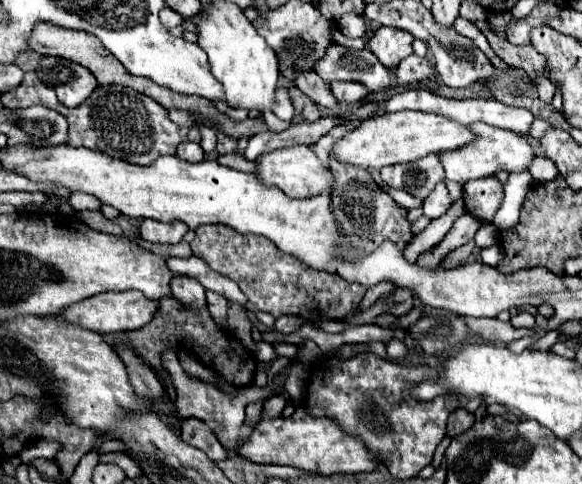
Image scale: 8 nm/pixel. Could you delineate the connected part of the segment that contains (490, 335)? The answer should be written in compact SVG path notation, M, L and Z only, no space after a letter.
M465 319L469 329L479 335L487 343L495 345L507 345L515 339L521 339L525 335L533 335L533 329L515 329L511 323L503 323L499 319Z

